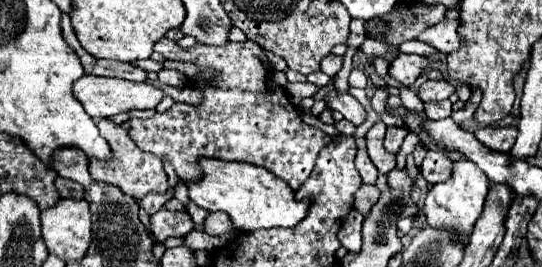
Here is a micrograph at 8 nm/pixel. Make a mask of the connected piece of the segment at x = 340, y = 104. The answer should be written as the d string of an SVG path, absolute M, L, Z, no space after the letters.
M332 89L330 93L326 93L324 97L326 105L334 111L340 111L344 115L344 119L348 119L350 123L354 125L360 125L364 119L366 119L366 111L364 107L350 95L350 93L342 93L342 91L336 91Z

